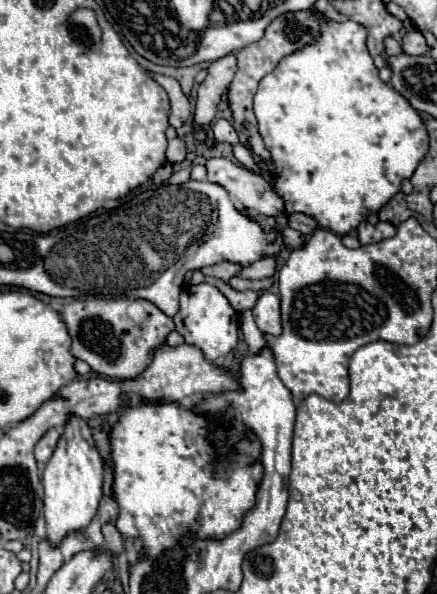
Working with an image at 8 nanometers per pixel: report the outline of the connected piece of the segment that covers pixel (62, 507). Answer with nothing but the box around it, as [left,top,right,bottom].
[42,414,104,544]

